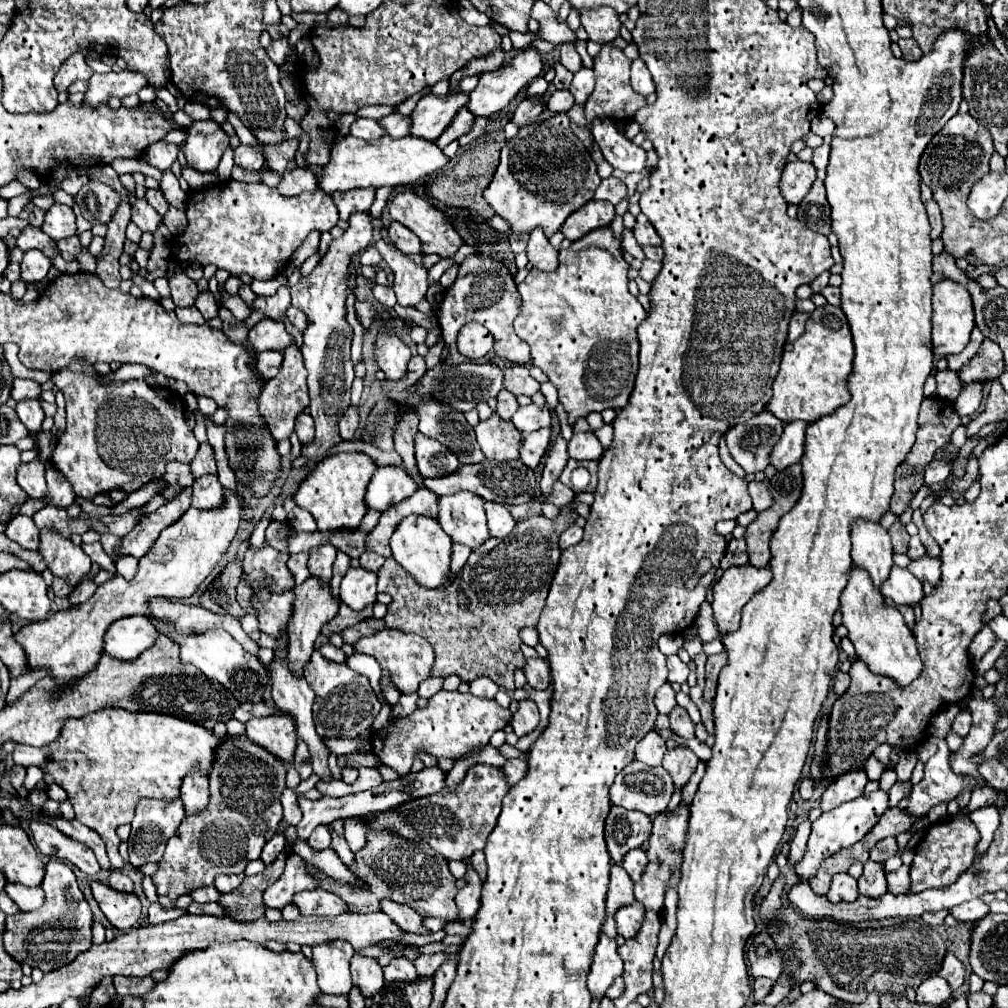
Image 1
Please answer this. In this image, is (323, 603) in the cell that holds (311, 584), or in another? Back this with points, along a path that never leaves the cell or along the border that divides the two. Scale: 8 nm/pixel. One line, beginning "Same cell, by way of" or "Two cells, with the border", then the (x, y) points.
Same cell, by way of (312, 596)

